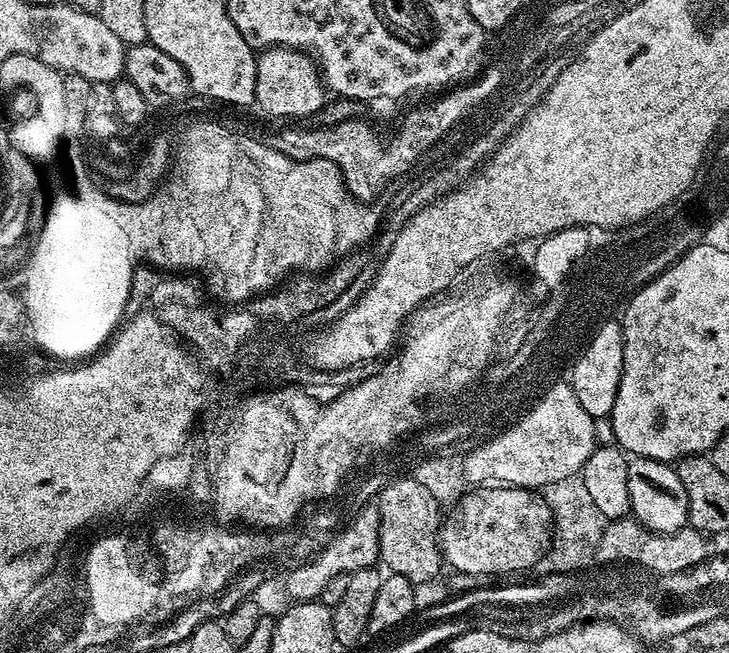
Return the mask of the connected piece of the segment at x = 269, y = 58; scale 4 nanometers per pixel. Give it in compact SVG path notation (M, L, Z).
M281 47L266 48L266 49L263 49L263 51L259 53L259 55L257 55L257 58L256 58L256 102L255 102L255 107L257 109L261 108L261 110L264 111L265 114L268 116L289 116L289 118L292 119L289 121L300 122L300 119L302 119L303 116L304 116L304 119L311 118L311 116L313 116L313 114L315 114L316 111L319 110L319 108L323 104L325 104L325 102L326 102L326 89L322 83L320 69L316 61L313 60L311 56L302 52L298 52L294 48L281 48Z

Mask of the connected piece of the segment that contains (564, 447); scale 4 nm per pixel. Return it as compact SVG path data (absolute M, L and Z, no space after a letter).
M556 388L548 399L541 400L530 413L489 439L484 448L472 456L471 468L479 477L494 477L501 486L540 490L545 484L577 475L583 469L586 458L590 458L590 454L598 446L596 432L598 424L588 422L588 416L581 412L572 392L568 388Z

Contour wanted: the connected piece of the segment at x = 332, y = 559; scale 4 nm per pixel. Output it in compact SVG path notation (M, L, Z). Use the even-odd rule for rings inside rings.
M375 506L364 508L352 520L348 529L337 531L313 555L312 560L297 568L291 569L284 580L284 592L292 602L312 602L322 594L322 586L330 582L330 578L338 578L338 574L351 574L371 568L379 557L380 511ZM345 531L345 532L344 532ZM325 547L325 548L324 548Z

